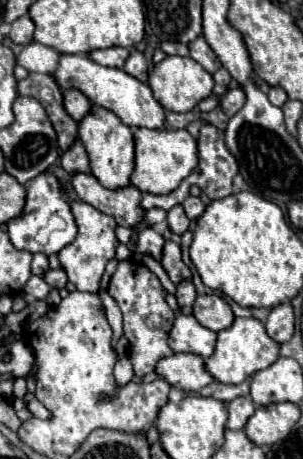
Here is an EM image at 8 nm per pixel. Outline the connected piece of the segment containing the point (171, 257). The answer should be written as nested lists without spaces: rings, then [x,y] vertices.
[[[171,239],[165,241],[165,247],[163,247],[163,261],[161,261],[163,269],[169,273],[171,281],[173,283],[181,283],[183,279],[191,279],[191,271],[189,267],[183,263],[181,259],[181,247],[177,243],[173,243]]]

